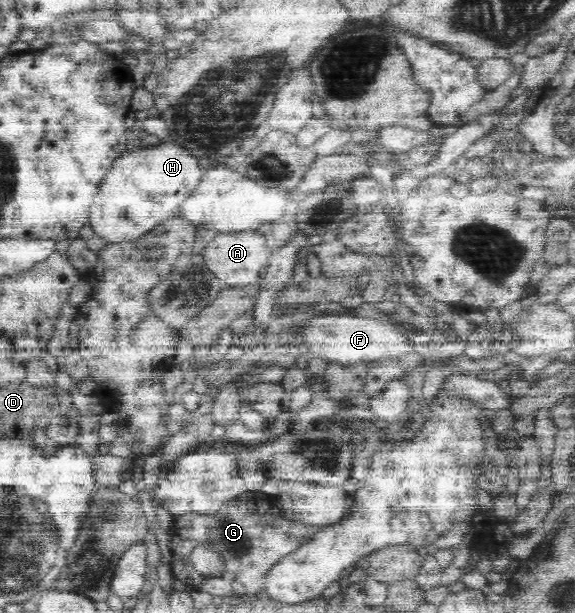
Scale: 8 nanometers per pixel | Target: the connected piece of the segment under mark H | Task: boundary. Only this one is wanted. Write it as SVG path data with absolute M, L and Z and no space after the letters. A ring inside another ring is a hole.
M161 142L157 146L123 152L99 185L92 205L88 208L88 222L94 232L108 243L132 241L153 230L163 220L179 215L181 204L189 200L201 182L205 168L191 150L177 142Z

